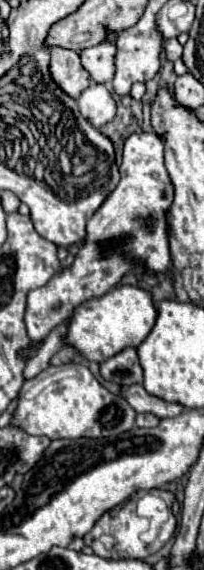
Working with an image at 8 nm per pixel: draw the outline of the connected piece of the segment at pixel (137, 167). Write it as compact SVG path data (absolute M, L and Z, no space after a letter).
M155 132L131 134L123 146L123 162L119 166L121 180L105 198L93 218L87 222L87 236L69 268L61 268L49 284L27 294L25 326L31 346L21 350L21 358L29 360L37 354L47 334L61 324L75 306L99 298L109 292L129 270L143 268L149 272L171 270L169 242L165 234L165 216L173 202L173 184L163 164L163 142Z

